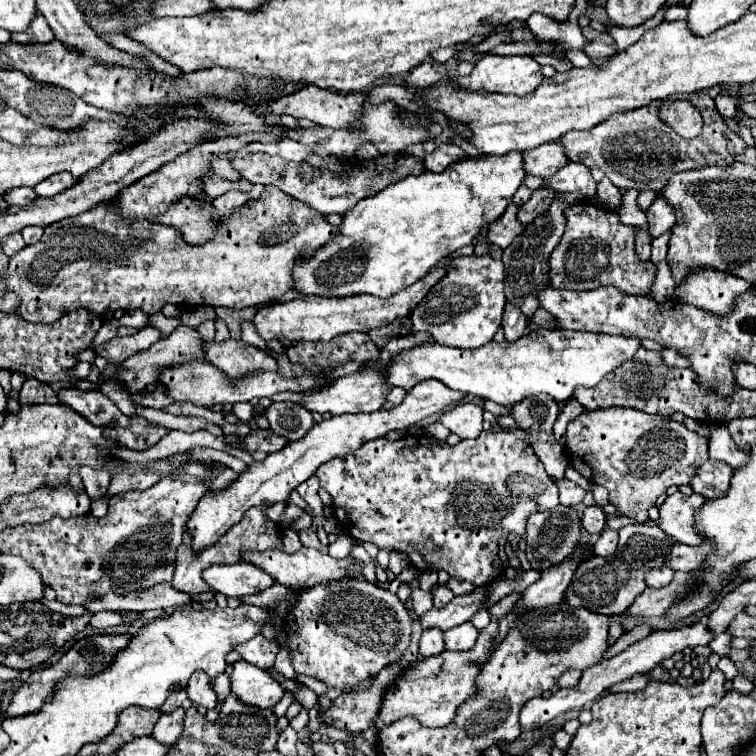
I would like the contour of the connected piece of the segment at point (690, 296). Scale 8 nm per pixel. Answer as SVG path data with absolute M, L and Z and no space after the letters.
M699 269L685 279L687 281L681 281L681 285L675 287L673 297L715 315L727 315L735 297L751 287L745 279L731 277L729 273L717 273L715 269Z

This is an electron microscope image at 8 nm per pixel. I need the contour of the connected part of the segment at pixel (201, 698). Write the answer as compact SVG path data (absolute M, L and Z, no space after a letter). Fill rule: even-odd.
M197 671L191 675L189 685L187 685L187 695L193 701L193 705L201 705L205 709L215 709L217 705L217 697L211 689L209 677L203 671Z

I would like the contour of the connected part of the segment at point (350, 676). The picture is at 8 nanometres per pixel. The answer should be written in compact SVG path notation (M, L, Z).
M345 579L345 581L333 581L333 585L313 585L299 591L297 605L293 605L293 613L289 613L289 621L285 621L283 631L285 631L283 645L277 641L269 641L259 633L257 637L253 637L253 641L245 641L237 645L235 651L247 663L267 669L267 667L273 667L273 661L279 649L287 649L291 655L291 665L297 673L311 675L327 683L327 687L345 689L345 687L357 685L359 681L367 679L373 673L379 673L387 663L397 661L403 655L403 651L409 647L411 617L405 605L399 601L399 597L389 589L381 585L373 585L369 581Z

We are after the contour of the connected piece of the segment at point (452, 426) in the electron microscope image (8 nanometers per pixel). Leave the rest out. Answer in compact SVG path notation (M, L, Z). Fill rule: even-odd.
M459 403L451 409L447 409L441 417L441 423L461 439L475 439L481 433L483 417L481 417L481 405L475 403Z

